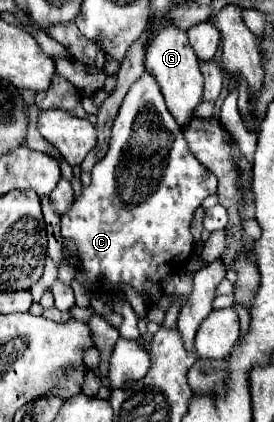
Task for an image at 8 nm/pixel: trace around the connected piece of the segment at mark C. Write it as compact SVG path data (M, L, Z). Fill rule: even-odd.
M147 72L127 92L111 128L109 150L93 166L91 174L95 188L85 190L73 202L71 210L61 216L63 238L73 238L79 244L81 266L87 272L87 278L93 278L97 282L109 280L117 286L131 284L137 292L143 294L147 302L159 300L159 282L167 274L173 274L175 268L185 264L187 258L193 254L193 238L189 232L189 224L195 208L201 206L201 202L209 194L217 192L217 178L205 166L201 166L197 158L187 150L183 128L173 120L171 112L165 106L159 84ZM113 176L117 176L119 182L117 190L113 190Z

